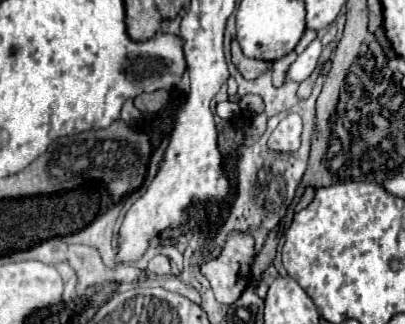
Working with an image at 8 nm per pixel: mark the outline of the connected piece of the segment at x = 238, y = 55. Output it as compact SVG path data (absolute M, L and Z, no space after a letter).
M234 41L232 43L232 63L236 65L236 69L242 73L244 79L256 79L258 75L262 75L268 69L266 61L260 59L246 59L240 51L240 45Z

